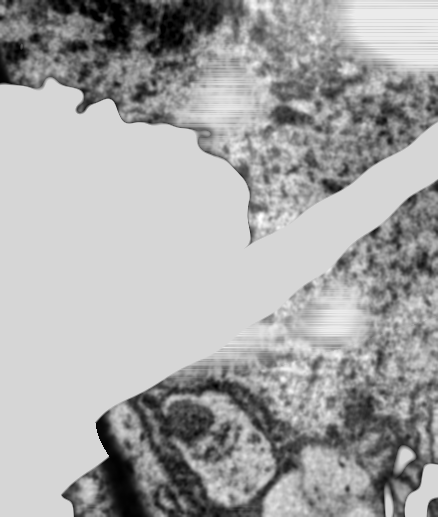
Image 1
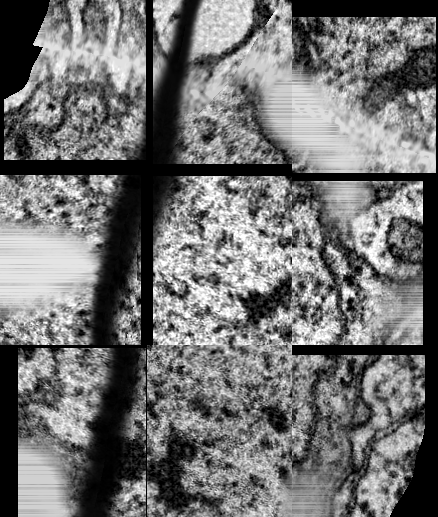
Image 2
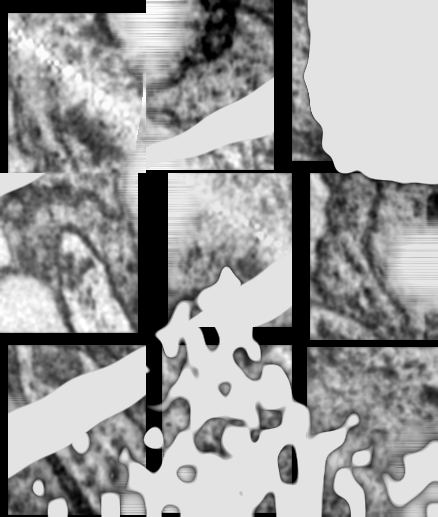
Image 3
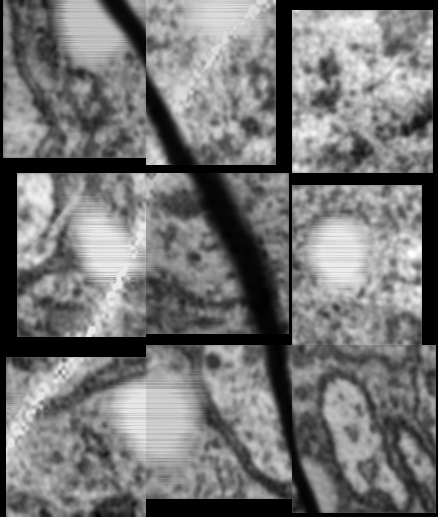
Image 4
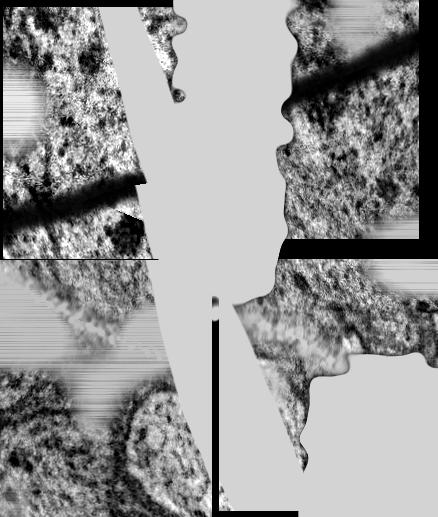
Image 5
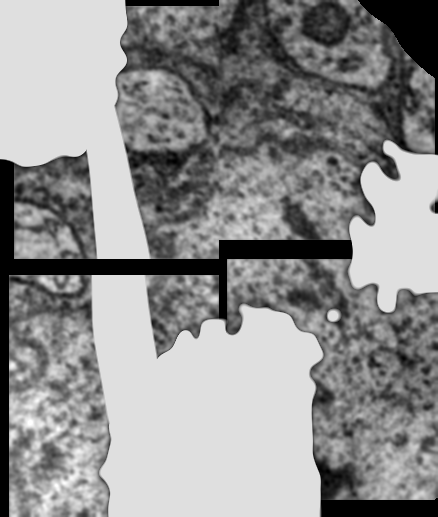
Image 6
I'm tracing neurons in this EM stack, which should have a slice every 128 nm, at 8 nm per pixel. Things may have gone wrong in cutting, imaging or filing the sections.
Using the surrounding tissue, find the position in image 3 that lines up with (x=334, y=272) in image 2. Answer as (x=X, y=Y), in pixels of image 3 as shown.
(x=395, y=303)

